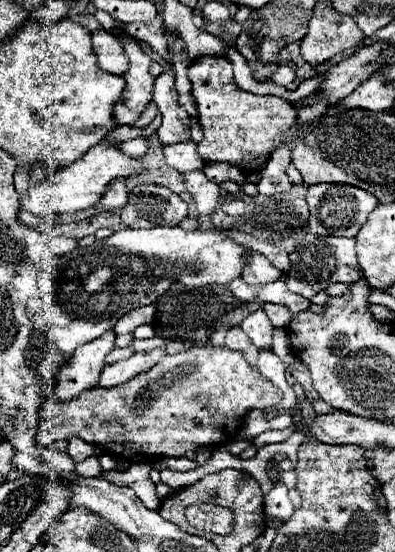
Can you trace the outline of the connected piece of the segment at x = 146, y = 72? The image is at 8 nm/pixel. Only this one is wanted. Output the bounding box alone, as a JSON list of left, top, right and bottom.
[110,29,162,125]

